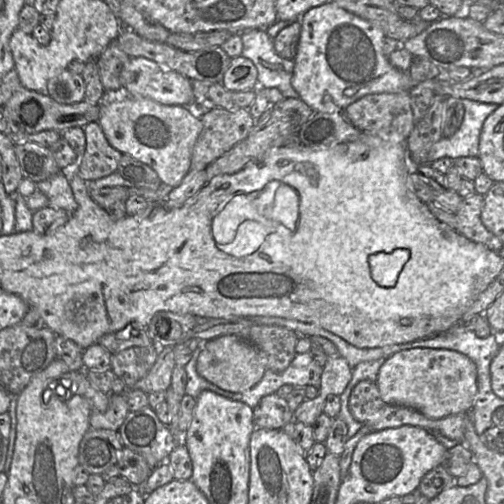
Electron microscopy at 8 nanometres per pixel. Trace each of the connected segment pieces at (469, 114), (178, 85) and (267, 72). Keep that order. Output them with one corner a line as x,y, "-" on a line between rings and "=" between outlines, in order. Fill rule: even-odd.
461,99
465,113
460,128
449,138
441,137
430,149
427,163
449,157
476,157
479,155
480,135
485,120
499,105
471,99
=
145,57
130,58
121,72
121,84
131,96
148,97
164,105
185,106
195,117
200,117
203,109
201,104
196,103
192,82
189,78
=
250,29
240,33
242,56
250,59
258,71
258,86
278,88
283,97
300,98
291,85
294,61
279,56
274,48
273,35
267,29

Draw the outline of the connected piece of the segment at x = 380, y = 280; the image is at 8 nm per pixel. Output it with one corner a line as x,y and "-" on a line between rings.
402,248
391,253
378,252
370,255
368,261
372,279
382,287
395,286
409,258
409,250

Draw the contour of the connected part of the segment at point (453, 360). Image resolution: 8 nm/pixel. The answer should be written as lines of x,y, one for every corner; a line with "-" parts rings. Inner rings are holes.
414,348
387,358
376,380
385,403
409,407
432,419
470,412
477,394
477,368
466,355
453,350

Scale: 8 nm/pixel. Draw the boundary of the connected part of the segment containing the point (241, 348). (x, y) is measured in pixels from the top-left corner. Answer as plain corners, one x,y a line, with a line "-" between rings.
223,335
205,343
198,356
196,369
201,377
219,388
240,393
249,390
262,379
267,369
267,358
260,349
243,338

